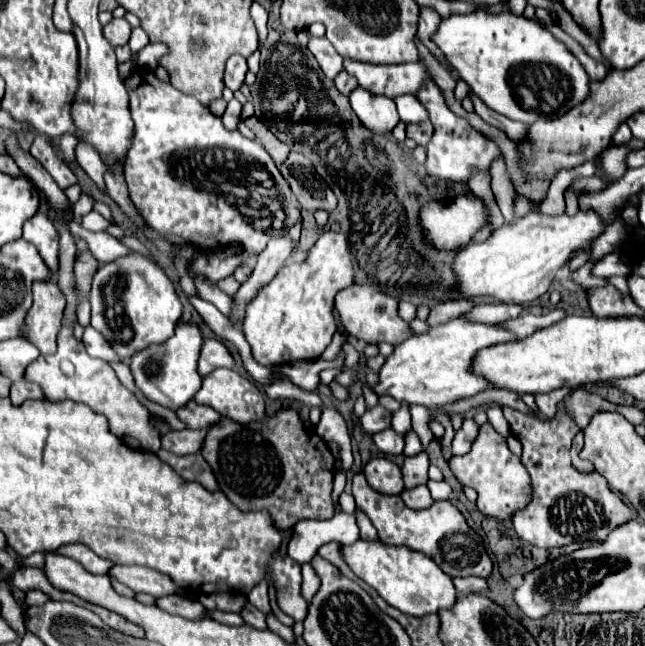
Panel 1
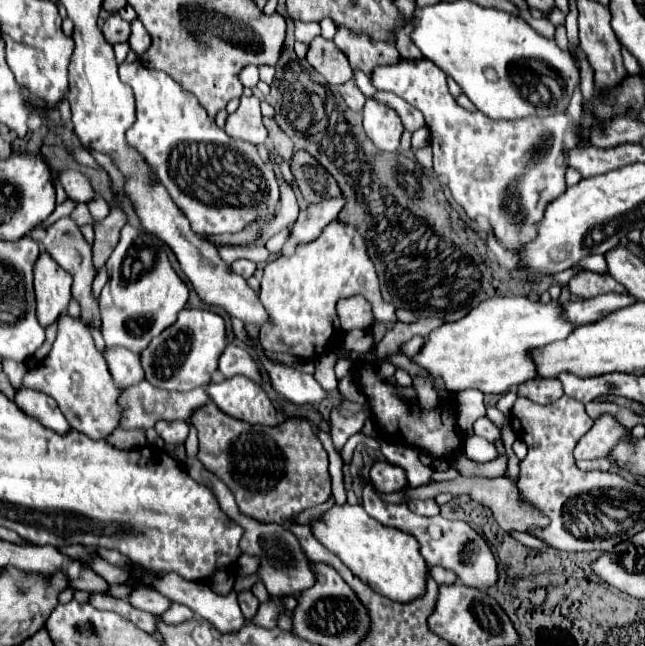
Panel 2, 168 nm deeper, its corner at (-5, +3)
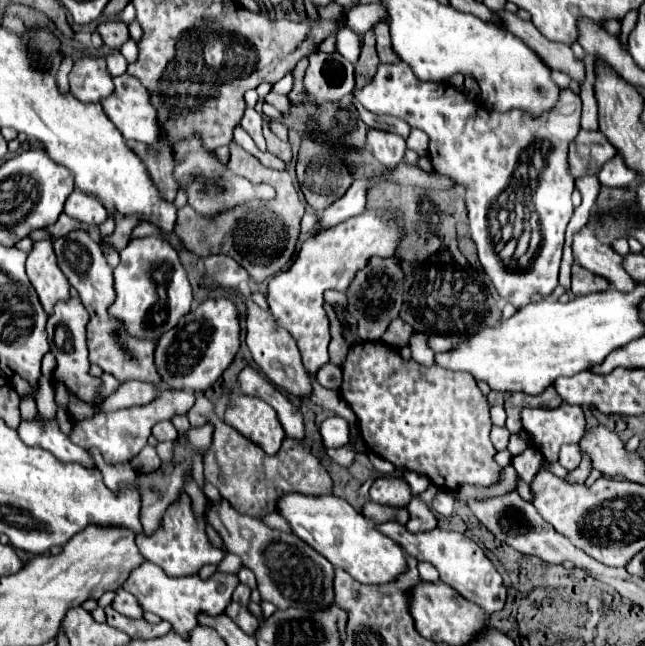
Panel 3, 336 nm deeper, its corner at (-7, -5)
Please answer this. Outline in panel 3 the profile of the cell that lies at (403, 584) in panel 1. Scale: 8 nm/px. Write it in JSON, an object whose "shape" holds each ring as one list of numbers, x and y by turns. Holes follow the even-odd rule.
{"shape":[[293,492,293,494,285,494,285,496,281,496,277,500,277,514,281,514,289,522,291,532,297,538,301,538,313,550,323,554,335,568,343,568,349,576,353,576,355,580,359,580,363,584,393,582,393,580,397,580,397,576,405,568,405,552,403,552,403,548,399,548,399,544,395,544,391,538,387,538,381,532,377,532,375,526,361,512,357,512,351,504,347,504,343,498,337,498,333,494,305,496,305,494]]}

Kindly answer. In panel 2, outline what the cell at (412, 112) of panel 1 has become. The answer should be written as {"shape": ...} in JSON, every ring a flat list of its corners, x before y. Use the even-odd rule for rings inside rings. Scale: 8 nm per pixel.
{"shape":[[354,70,353,80,365,97,372,97,376,93,376,89,372,86,371,81,361,70]]}

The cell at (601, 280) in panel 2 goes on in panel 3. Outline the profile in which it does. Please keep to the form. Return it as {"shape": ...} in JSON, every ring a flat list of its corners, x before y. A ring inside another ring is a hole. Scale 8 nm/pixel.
{"shape":[[579,264,571,266,571,290,573,290,573,294,583,296,583,294,591,294,591,292,601,292,603,288,609,288,609,282,603,276,589,272,589,270,581,268]]}

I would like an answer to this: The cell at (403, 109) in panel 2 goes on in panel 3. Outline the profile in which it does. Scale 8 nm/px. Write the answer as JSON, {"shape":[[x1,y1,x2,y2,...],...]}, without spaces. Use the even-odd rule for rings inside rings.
{"shape":[[351,94,351,102,355,104,361,120,367,124,367,128,375,128,375,130,383,130,383,132,393,132,393,134,399,134,403,138,409,136,409,124,403,124,403,120,395,118,395,116,371,116,371,112,367,112,357,100,355,96]]}

